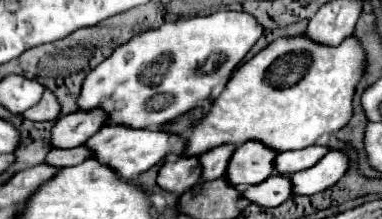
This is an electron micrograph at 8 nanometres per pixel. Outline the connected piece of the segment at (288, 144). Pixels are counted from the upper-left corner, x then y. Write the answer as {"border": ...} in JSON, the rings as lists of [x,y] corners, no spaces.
{"border":[[[306,36],[278,38],[232,74],[206,116],[194,124],[192,134],[184,142],[182,156],[202,156],[206,150],[214,150],[222,144],[236,148],[248,140],[258,140],[274,152],[306,148],[320,136],[332,134],[348,124],[352,116],[352,96],[364,68],[366,58],[356,36],[348,36],[340,46],[320,46]]]}

